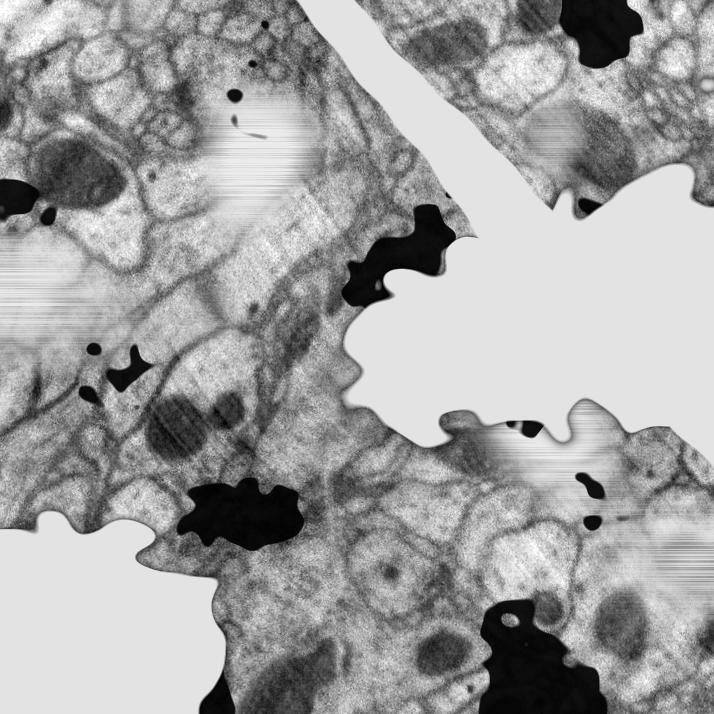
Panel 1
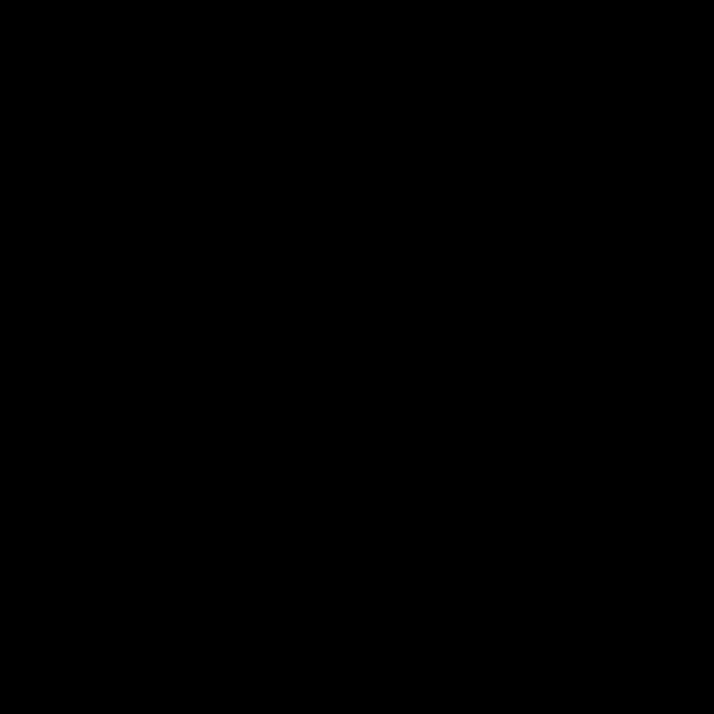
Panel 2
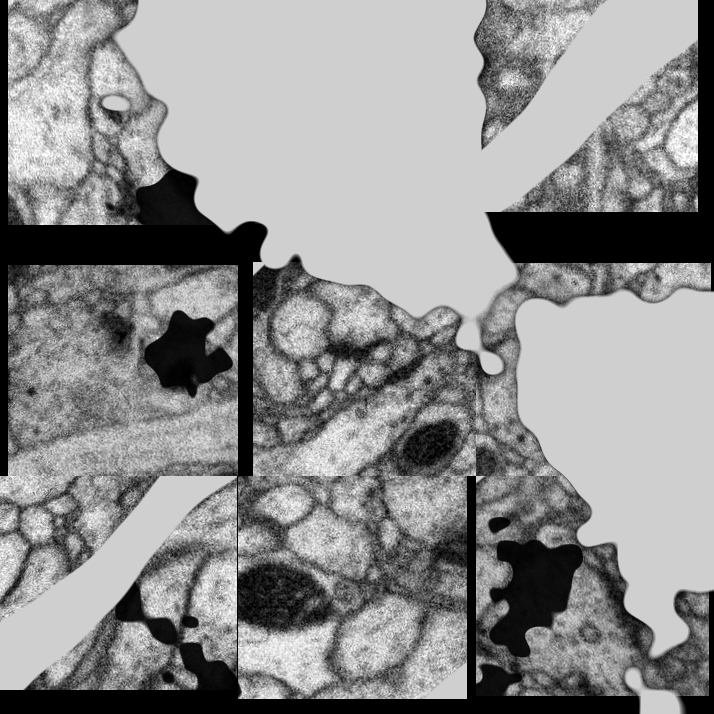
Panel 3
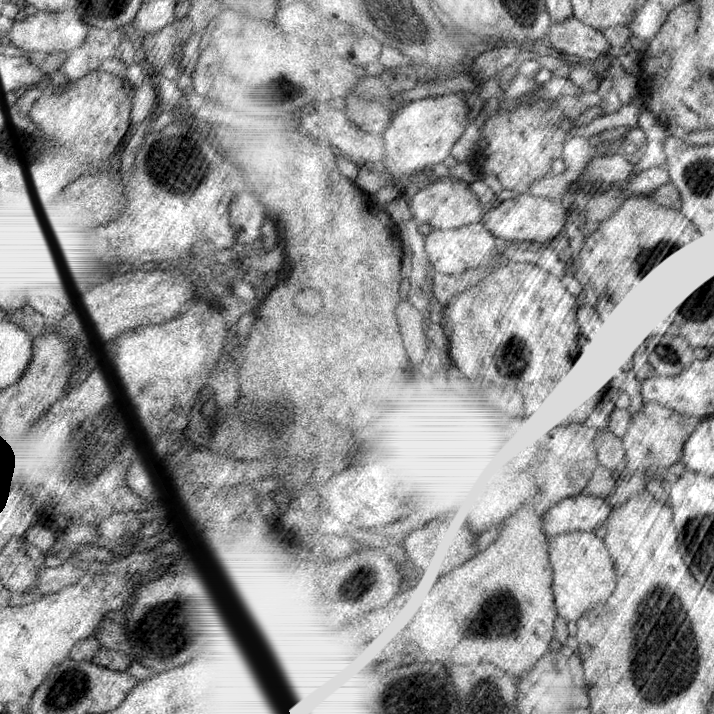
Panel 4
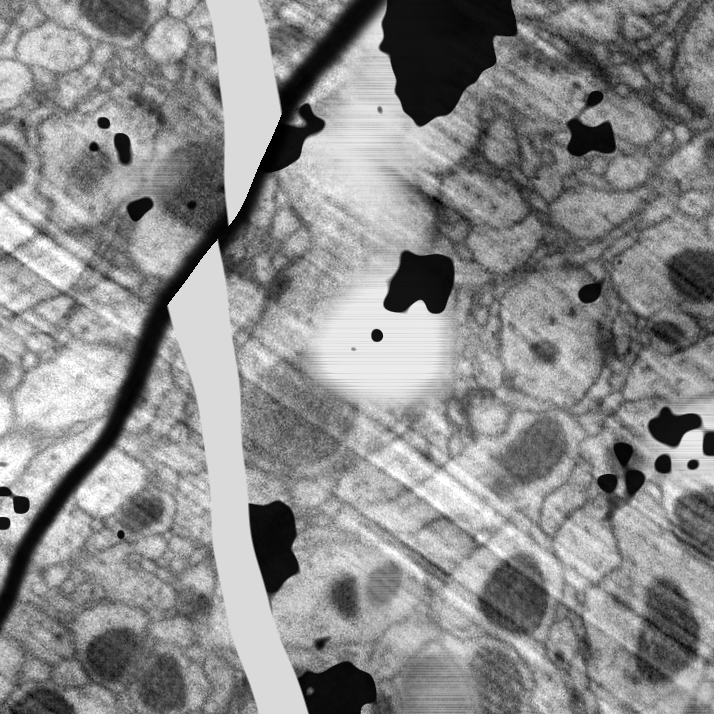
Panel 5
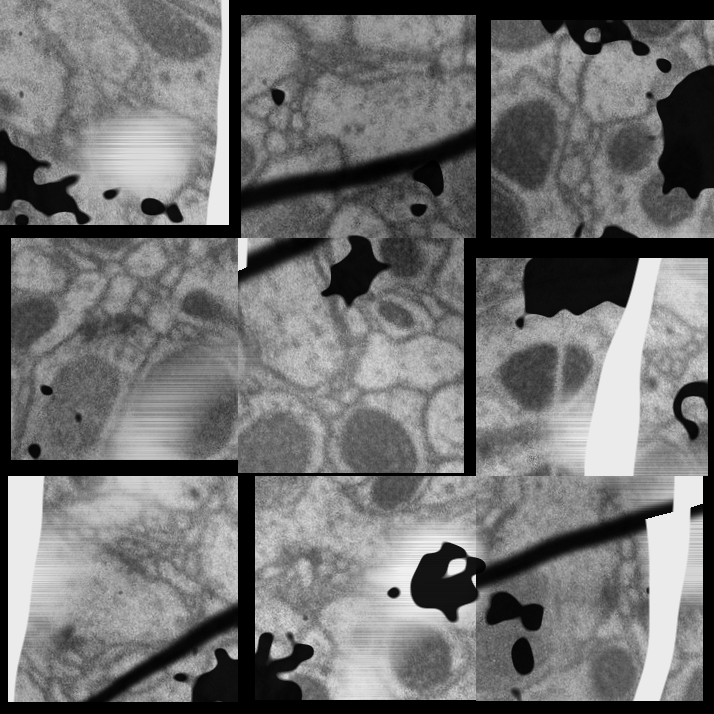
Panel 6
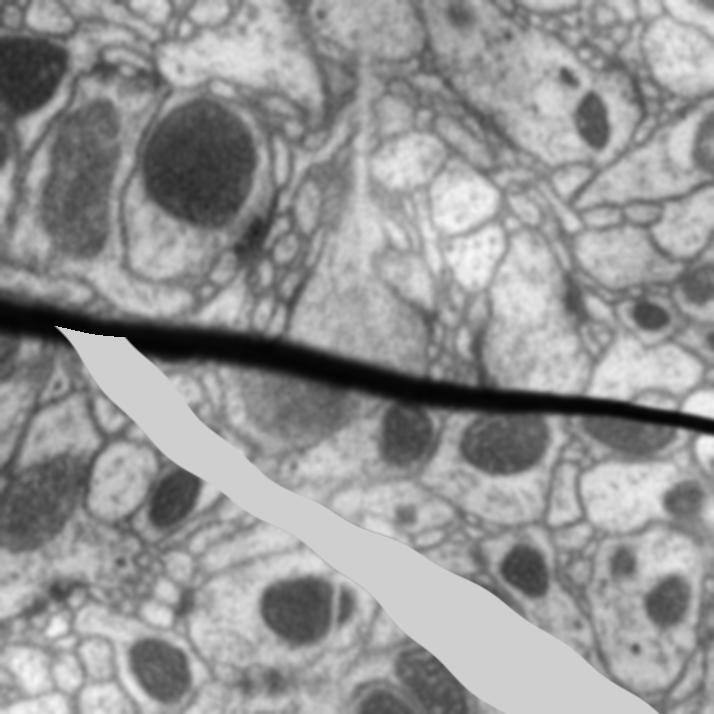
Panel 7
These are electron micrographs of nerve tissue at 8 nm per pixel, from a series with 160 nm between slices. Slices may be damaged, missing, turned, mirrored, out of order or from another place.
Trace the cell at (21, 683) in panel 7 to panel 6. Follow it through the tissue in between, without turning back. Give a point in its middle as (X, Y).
(263, 611)

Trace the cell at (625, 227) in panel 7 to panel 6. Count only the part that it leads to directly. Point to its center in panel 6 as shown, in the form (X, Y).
(382, 251)

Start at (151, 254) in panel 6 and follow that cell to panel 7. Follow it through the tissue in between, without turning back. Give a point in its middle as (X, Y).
(155, 7)

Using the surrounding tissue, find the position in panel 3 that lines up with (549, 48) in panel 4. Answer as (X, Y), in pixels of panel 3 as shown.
(565, 517)

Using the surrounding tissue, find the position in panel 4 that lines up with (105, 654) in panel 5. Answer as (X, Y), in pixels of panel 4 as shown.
(145, 636)

